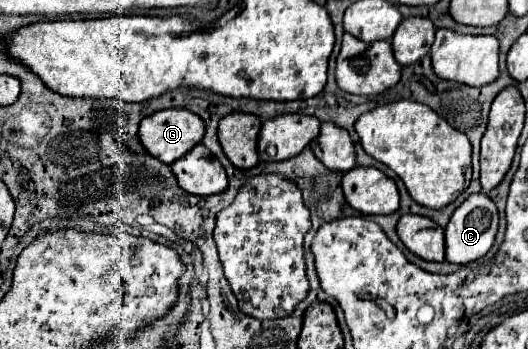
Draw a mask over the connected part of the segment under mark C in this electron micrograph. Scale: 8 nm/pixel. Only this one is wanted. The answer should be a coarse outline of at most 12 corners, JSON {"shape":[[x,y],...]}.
{"shape":[[469,195],[445,227],[445,257],[467,265],[495,243],[499,211]]}

